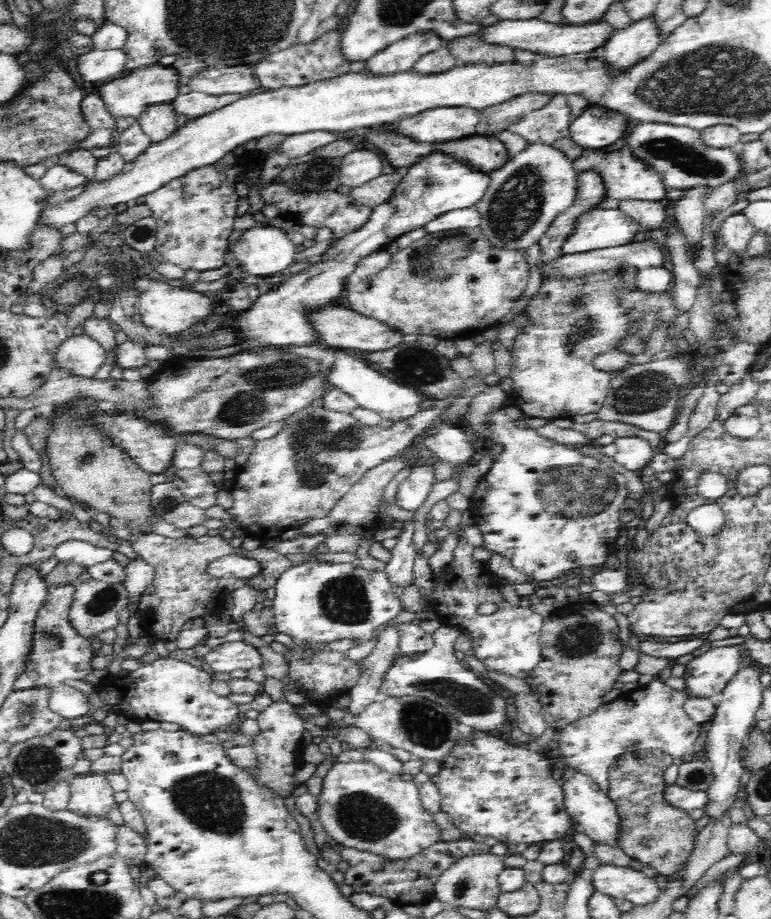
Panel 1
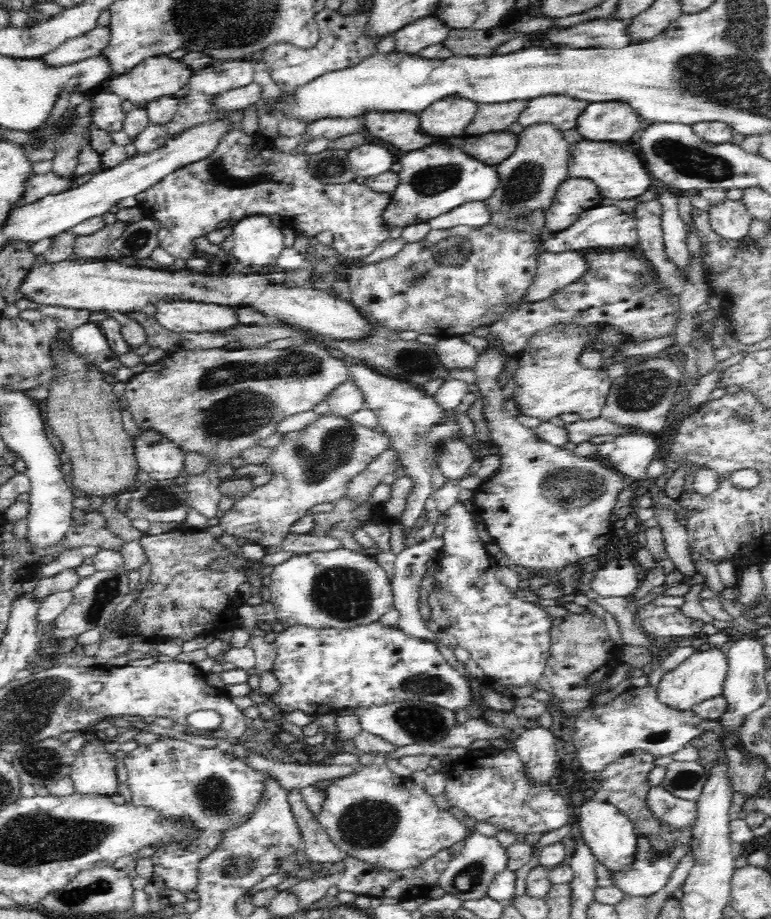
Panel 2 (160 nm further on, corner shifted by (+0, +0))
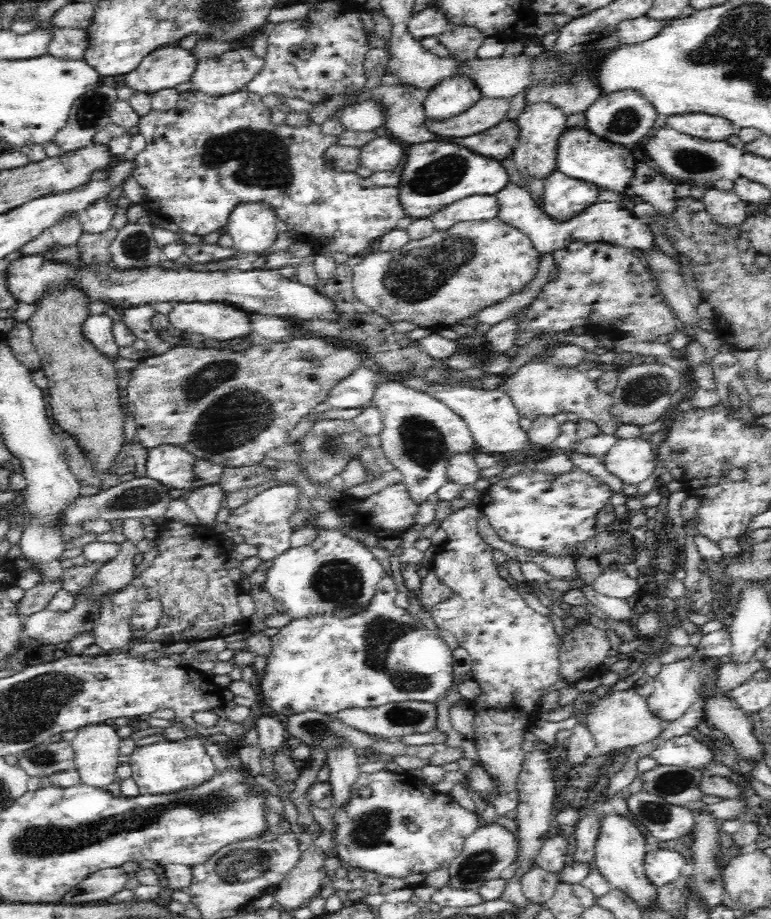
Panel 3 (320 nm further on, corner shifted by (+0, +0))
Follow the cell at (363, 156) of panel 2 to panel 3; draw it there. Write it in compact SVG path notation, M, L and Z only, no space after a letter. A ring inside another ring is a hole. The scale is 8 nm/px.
M374 137L374 140L359 147L357 158L359 166L368 168L372 172L386 172L396 170L406 147L402 143L387 137Z

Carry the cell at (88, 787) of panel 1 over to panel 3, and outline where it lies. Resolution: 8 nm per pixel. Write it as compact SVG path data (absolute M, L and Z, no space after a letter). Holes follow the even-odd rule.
M112 722L86 726L77 731L77 736L72 740L71 746L74 750L75 768L80 775L81 784L105 790L109 784L119 782L117 769L121 765L119 757L120 737L117 735L116 726Z

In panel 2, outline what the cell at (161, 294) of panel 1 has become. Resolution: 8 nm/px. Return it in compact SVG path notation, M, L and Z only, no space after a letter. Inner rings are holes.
M188 299L160 300L153 305L156 314L151 318L170 332L220 332L239 324L230 306Z

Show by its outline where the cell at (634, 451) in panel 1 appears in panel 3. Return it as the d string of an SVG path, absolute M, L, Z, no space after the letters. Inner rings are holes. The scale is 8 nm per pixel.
M618 438L603 457L606 469L624 484L638 485L652 476L654 444L644 438Z

